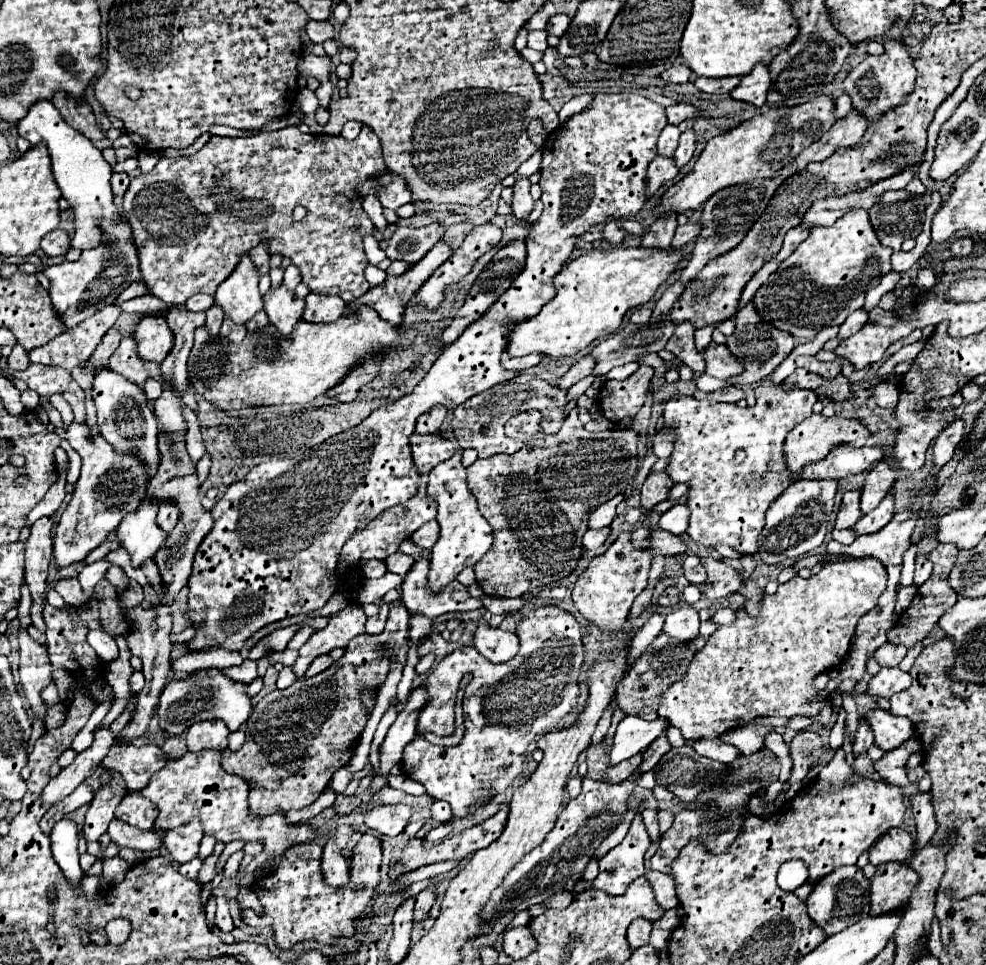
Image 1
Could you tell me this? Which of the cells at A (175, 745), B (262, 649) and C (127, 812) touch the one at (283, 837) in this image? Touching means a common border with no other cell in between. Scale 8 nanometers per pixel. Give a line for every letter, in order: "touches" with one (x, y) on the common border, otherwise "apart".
A: touches (179, 757)
B: apart
C: touches (153, 804)

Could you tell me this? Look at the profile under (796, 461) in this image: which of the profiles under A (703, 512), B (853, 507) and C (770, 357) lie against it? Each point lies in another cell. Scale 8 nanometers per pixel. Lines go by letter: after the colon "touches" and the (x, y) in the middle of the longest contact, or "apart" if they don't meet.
A: touches (783, 447)
B: apart
C: apart

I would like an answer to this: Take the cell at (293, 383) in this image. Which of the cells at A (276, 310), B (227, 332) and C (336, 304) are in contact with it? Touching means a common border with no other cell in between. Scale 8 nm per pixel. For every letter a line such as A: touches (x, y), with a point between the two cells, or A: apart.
A: touches (283, 333)
B: touches (230, 340)
C: touches (322, 322)

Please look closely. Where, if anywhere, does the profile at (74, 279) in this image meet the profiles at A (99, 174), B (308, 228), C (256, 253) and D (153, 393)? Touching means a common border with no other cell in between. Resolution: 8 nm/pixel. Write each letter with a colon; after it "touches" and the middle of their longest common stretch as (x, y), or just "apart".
A: touches (102, 232)
B: touches (134, 242)
C: apart
D: apart

